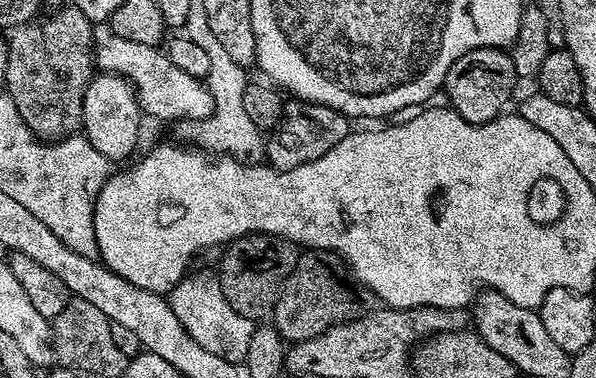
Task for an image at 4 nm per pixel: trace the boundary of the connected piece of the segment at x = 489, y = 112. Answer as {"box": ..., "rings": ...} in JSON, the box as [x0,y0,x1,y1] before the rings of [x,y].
{"box":[443,48,518,124],"rings":[[[475,48],[450,66],[444,79],[443,91],[449,107],[455,109],[468,124],[485,124],[501,115],[512,91],[516,88],[518,77],[514,70],[511,55],[503,48]]]}

